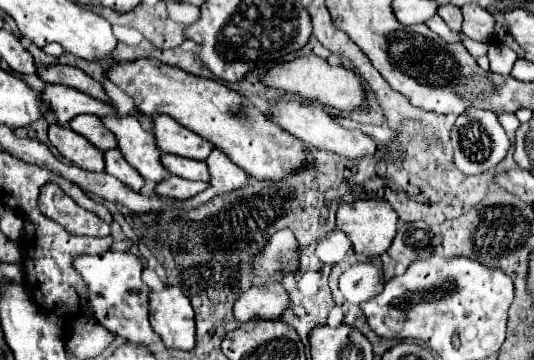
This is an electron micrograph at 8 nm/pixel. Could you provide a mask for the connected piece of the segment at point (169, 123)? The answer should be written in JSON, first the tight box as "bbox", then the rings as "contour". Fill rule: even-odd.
{"bbox":[153,116,215,160],"contour":[[[157,116],[153,124],[153,134],[157,136],[157,146],[161,148],[161,152],[171,152],[185,158],[189,156],[195,160],[207,160],[207,156],[215,148],[199,134],[191,132],[189,128],[183,128],[171,116]]]}

